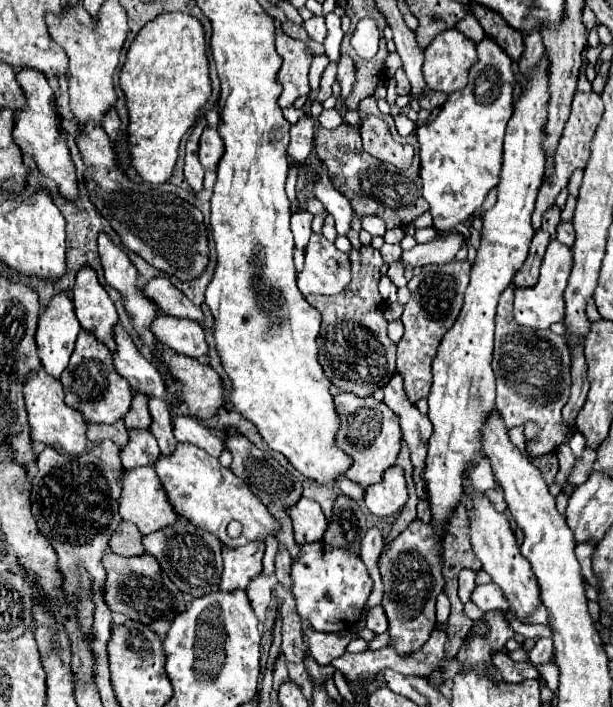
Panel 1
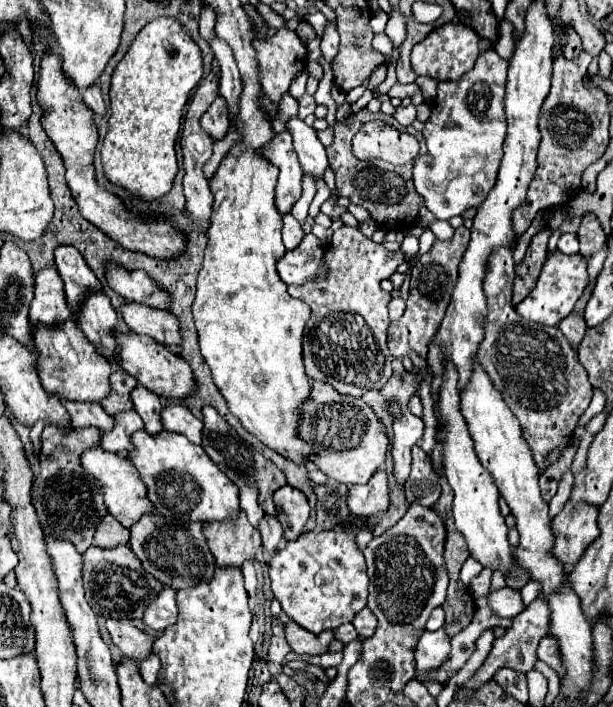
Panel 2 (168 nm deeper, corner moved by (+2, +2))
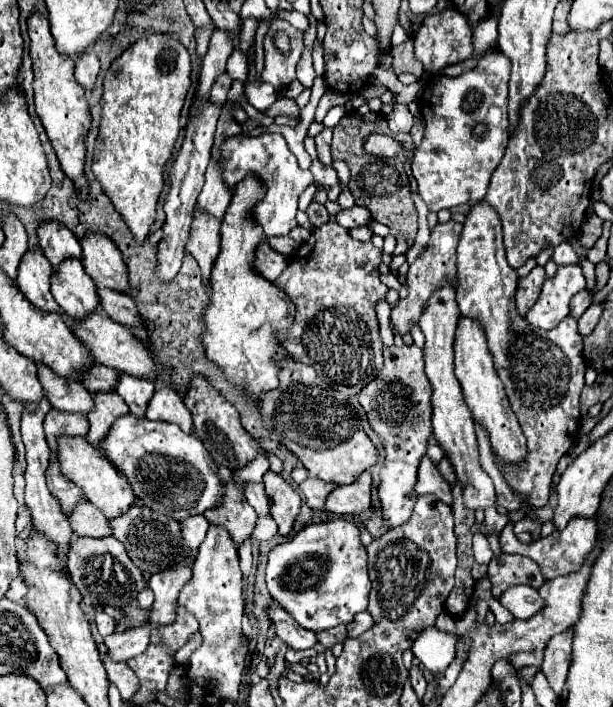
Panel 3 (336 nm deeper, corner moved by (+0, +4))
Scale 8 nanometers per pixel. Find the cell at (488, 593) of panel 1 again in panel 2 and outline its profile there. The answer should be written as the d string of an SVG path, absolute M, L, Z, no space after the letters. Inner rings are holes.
M499 589L499 591L491 591L489 593L489 607L499 615L499 617L507 617L513 619L515 615L519 615L525 609L525 603L521 599L521 593L515 589Z

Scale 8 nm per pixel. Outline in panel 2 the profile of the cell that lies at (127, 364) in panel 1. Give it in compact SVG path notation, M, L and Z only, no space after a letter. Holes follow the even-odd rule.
M97 291L97 295L89 295L89 299L85 299L85 307L81 307L81 315L77 315L77 319L73 321L81 327L85 337L97 347L97 351L101 351L101 355L113 359L113 329L119 317L103 291Z

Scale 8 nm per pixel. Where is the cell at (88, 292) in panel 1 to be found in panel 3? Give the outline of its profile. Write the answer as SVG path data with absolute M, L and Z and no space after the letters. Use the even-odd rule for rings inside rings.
M55 221L39 229L39 245L55 269L59 269L65 259L83 259L77 237L65 225L55 225Z

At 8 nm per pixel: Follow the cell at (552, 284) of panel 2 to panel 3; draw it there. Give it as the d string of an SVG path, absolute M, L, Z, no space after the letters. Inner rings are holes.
M561 265L555 277L547 277L537 303L527 311L527 321L541 329L557 327L569 315L569 301L587 287L581 265Z

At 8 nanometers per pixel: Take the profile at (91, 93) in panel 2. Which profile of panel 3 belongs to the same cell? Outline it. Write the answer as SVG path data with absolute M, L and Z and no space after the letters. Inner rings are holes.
M91 49L91 53L83 53L83 57L79 57L79 61L75 61L75 77L77 77L79 85L87 91L87 95L91 95L97 75L99 75L99 59L97 59L95 51Z

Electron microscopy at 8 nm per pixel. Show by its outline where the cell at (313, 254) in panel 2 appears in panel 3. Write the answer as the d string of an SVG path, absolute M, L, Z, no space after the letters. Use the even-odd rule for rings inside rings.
M263 241L263 243L259 245L259 249L257 249L257 259L255 259L255 269L257 269L263 277L267 277L269 281L275 281L275 279L287 269L287 263L289 263L289 261L287 261L281 253L277 253L275 249L271 249L267 241Z

